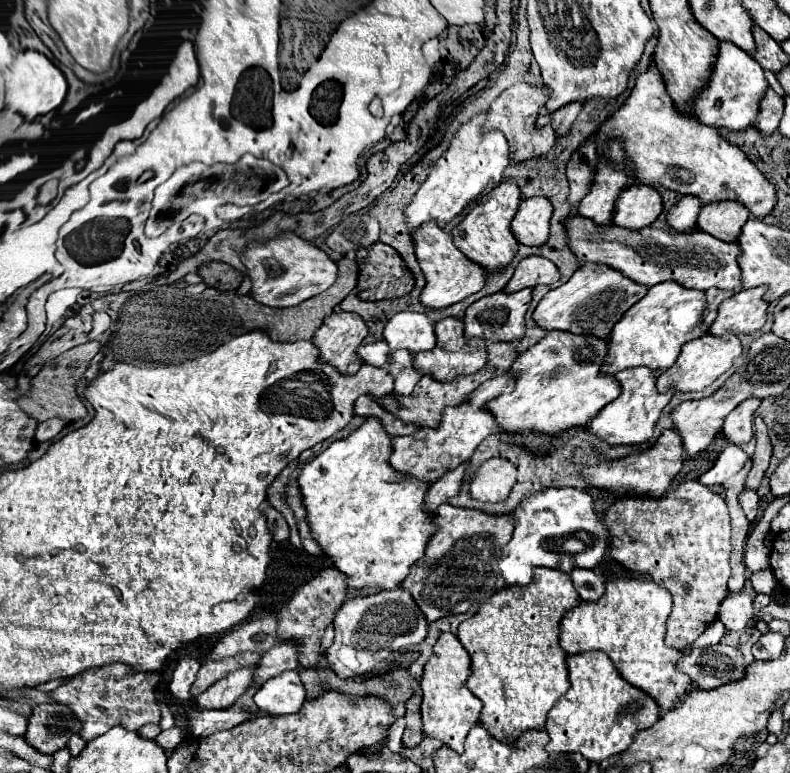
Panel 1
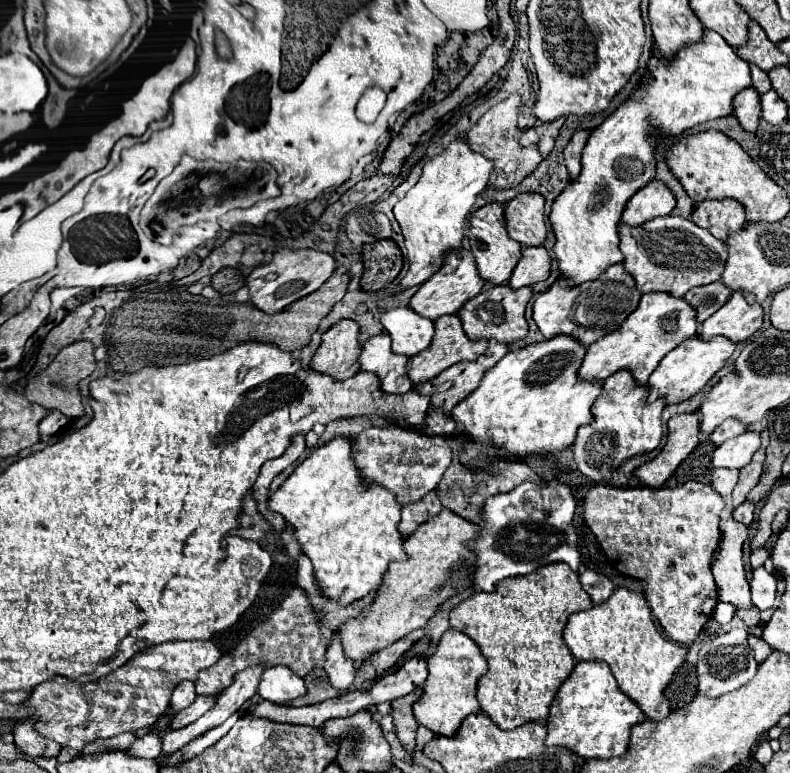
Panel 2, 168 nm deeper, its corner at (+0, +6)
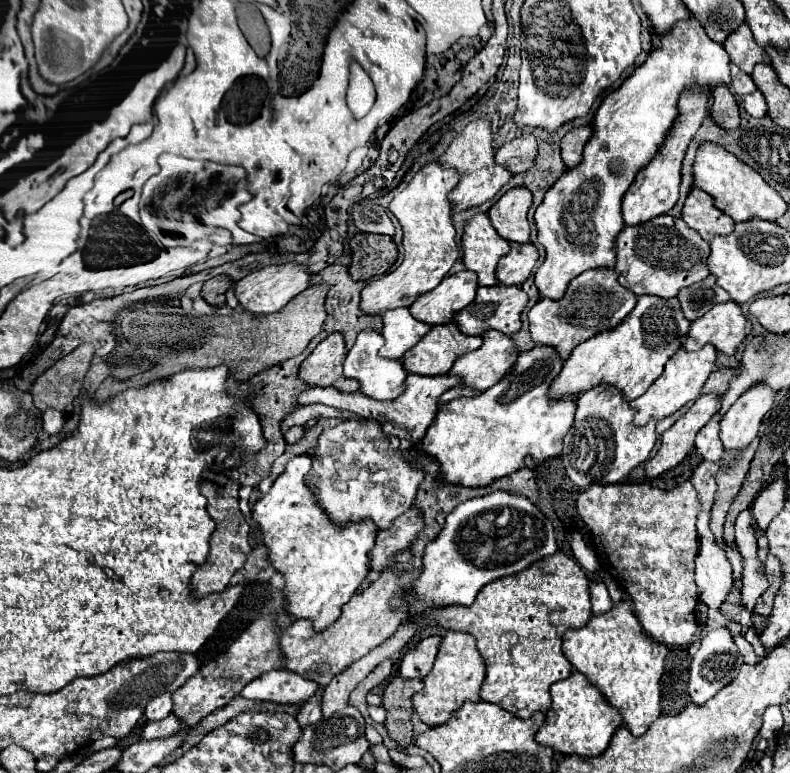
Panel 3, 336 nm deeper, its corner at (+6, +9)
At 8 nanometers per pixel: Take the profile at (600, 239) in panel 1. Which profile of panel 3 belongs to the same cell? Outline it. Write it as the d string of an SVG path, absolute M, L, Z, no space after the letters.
M663 214L659 218L643 222L641 226L625 226L619 232L615 244L615 270L619 274L619 282L637 296L653 294L659 298L673 298L681 288L697 284L709 276L709 242L693 232L681 218Z

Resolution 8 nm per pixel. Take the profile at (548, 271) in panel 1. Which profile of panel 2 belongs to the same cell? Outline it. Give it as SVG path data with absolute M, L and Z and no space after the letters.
M523 247L521 259L513 269L509 279L511 289L521 289L525 285L535 285L545 281L551 271L551 257L545 247Z

